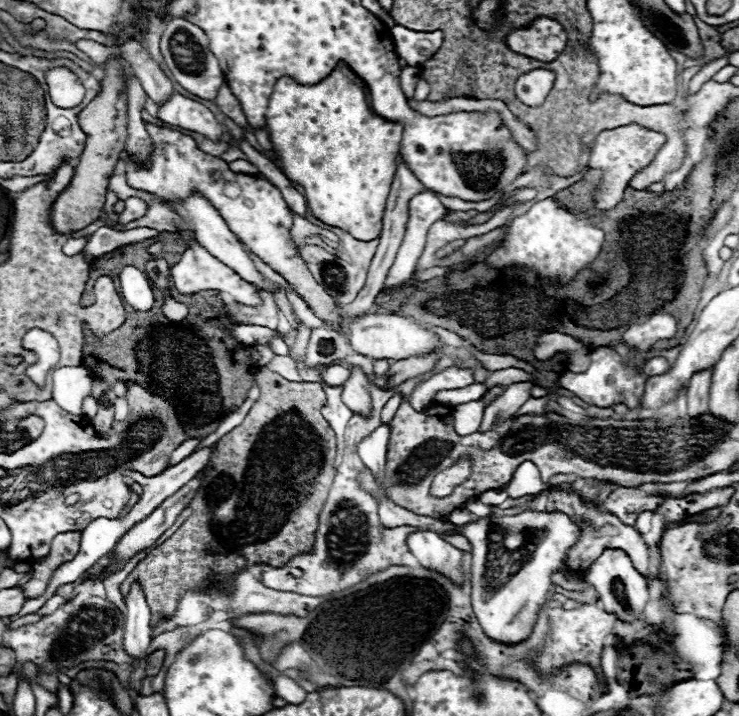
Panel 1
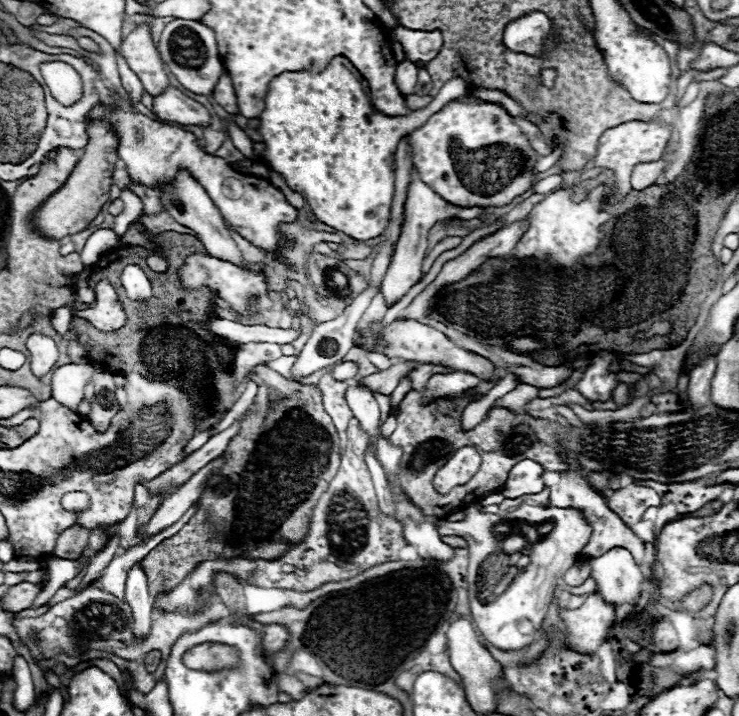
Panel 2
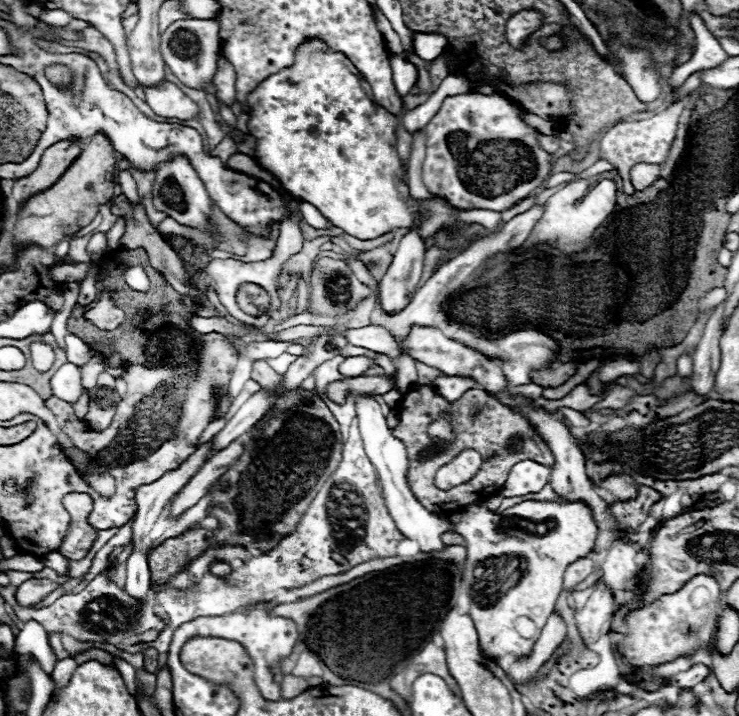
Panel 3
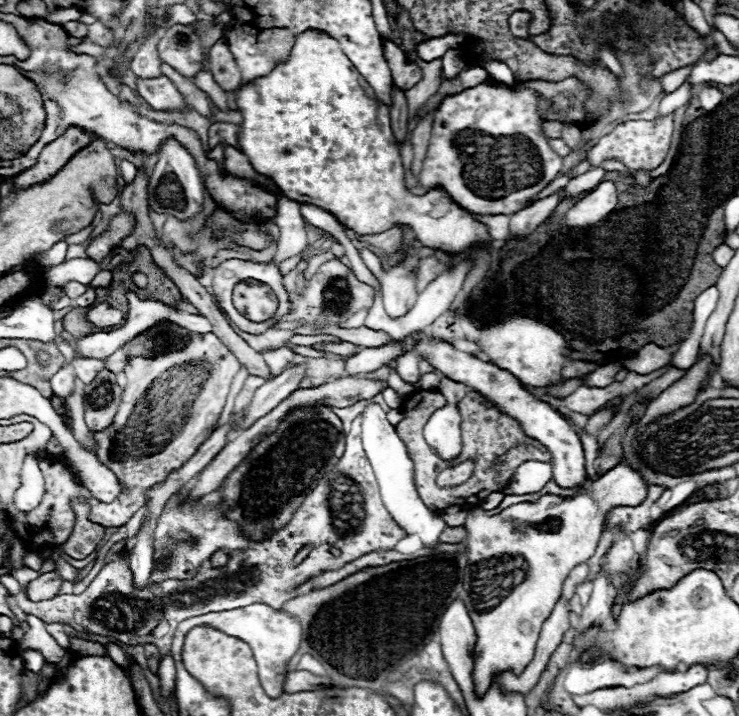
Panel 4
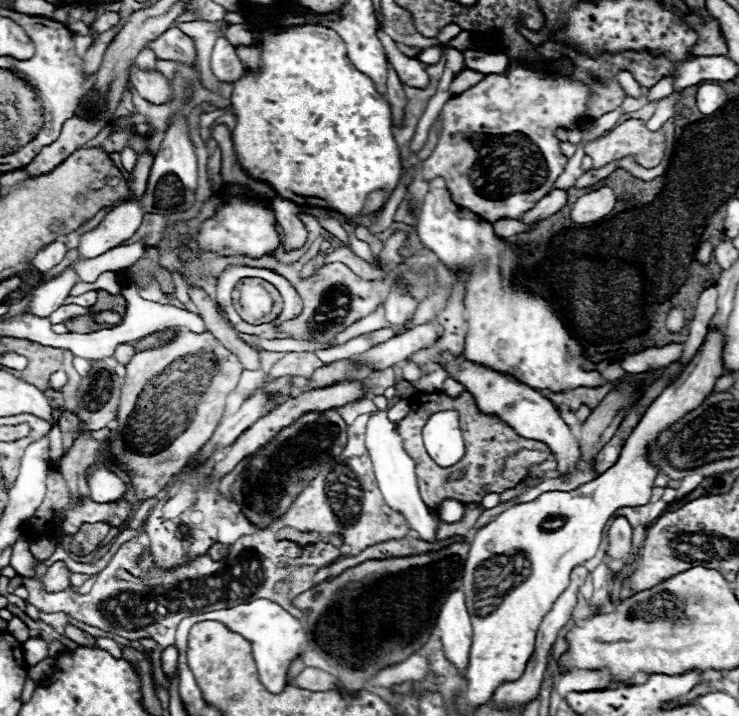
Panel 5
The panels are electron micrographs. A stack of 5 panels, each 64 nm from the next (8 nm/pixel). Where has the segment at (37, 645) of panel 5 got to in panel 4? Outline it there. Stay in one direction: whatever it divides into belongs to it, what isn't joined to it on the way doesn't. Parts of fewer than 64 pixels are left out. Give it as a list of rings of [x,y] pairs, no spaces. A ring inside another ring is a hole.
[[[22,650],[22,660],[24,660],[24,668],[38,672],[44,666],[44,658],[38,650]]]

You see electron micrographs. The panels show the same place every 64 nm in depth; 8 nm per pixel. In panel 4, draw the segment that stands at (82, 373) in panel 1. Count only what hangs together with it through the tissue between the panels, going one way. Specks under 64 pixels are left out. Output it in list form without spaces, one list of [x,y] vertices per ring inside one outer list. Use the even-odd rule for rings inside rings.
[[[64,370],[56,372],[50,379],[50,384],[54,390],[54,396],[60,396],[60,398],[66,398],[74,388],[73,377],[67,376]]]

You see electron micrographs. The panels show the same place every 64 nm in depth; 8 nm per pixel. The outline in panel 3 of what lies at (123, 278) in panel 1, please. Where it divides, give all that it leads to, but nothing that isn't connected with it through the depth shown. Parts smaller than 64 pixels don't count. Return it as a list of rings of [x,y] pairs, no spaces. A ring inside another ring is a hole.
[[[132,266],[124,272],[124,280],[126,284],[132,288],[132,290],[138,290],[138,292],[146,292],[150,288],[150,280],[146,276],[146,272],[140,268],[140,266]]]

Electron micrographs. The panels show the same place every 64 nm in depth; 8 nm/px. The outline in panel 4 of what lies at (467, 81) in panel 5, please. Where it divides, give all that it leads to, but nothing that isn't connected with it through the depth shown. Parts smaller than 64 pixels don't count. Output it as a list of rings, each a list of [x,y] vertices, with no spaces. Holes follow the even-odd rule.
[[[468,66],[458,75],[464,89],[472,88],[493,78],[479,66]]]

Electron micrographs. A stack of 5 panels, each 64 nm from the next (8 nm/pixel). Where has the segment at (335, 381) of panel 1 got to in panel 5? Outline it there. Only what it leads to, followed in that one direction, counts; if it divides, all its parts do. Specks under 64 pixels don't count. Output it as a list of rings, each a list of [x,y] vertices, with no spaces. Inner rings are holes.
[[[426,322],[420,326],[414,326],[402,336],[396,336],[394,340],[388,340],[386,344],[380,344],[378,348],[370,348],[368,352],[362,354],[362,360],[366,360],[368,364],[374,364],[374,368],[380,368],[380,370],[396,366],[408,360],[416,350],[430,348],[434,342],[438,342],[440,334],[442,334],[442,326],[434,322]]]

